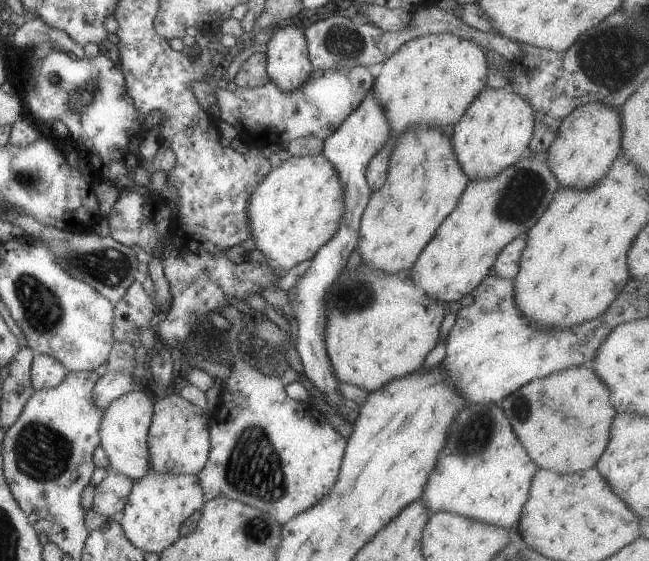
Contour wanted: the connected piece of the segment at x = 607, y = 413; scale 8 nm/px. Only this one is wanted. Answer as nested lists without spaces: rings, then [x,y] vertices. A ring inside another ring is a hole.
[[[583,366],[569,367],[567,370],[559,370],[555,374],[549,374],[545,378],[531,379],[525,383],[525,386],[514,390],[500,401],[500,407],[509,419],[513,432],[517,434],[519,442],[523,444],[523,448],[527,450],[529,458],[535,463],[537,469],[549,468],[550,471],[557,472],[557,474],[579,472],[595,466],[595,462],[599,460],[601,452],[607,446],[609,424],[611,424],[615,410],[609,404],[607,388],[603,386],[603,382],[599,382],[599,378],[595,378],[591,369],[587,370]],[[519,402],[547,402],[547,404],[531,406],[531,404],[519,404]]]

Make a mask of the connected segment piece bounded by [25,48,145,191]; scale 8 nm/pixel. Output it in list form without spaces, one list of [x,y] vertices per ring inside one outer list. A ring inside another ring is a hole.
[[[53,48],[51,53],[49,52],[43,59],[37,59],[33,62],[34,67],[35,67],[35,72],[33,76],[33,80],[31,85],[27,88],[27,106],[29,106],[29,110],[33,112],[33,116],[37,116],[37,118],[41,118],[41,120],[46,120],[46,121],[54,121],[54,120],[59,120],[59,122],[62,122],[67,130],[68,130],[68,138],[70,138],[73,142],[74,148],[76,149],[77,153],[81,155],[84,160],[91,166],[91,170],[95,168],[95,172],[91,172],[93,176],[95,176],[95,180],[110,180],[117,188],[119,191],[121,190],[127,190],[131,189],[133,186],[133,182],[129,180],[130,174],[132,173],[132,170],[140,166],[141,164],[141,156],[140,152],[138,149],[139,143],[141,142],[141,139],[143,138],[145,131],[142,126],[142,122],[139,122],[139,114],[137,112],[137,109],[135,108],[135,105],[133,104],[133,101],[131,100],[131,97],[126,93],[126,86],[125,86],[125,81],[124,81],[124,74],[121,72],[121,69],[117,68],[111,60],[103,54],[98,54],[95,57],[92,58],[87,58],[83,57],[81,59],[76,58],[73,53],[66,53],[63,52],[62,50],[55,49]],[[87,83],[91,83],[94,88],[92,89],[92,99],[90,100],[89,103],[87,103],[84,107],[80,107],[79,109],[73,109],[68,102],[70,101],[70,96],[73,93],[76,93],[79,89],[82,89],[83,85],[86,85]]]

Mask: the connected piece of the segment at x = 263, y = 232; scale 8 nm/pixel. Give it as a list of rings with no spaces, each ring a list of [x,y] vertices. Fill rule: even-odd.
[[[319,153],[318,155],[287,157],[278,168],[271,169],[252,190],[248,198],[246,213],[250,237],[255,248],[262,252],[280,275],[297,263],[311,259],[320,246],[323,246],[338,229],[343,214],[343,189],[333,165]]]

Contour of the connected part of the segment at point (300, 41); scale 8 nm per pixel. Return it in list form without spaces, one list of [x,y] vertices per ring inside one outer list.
[[[293,23],[270,35],[265,54],[269,81],[283,91],[299,88],[313,72],[304,29]]]

